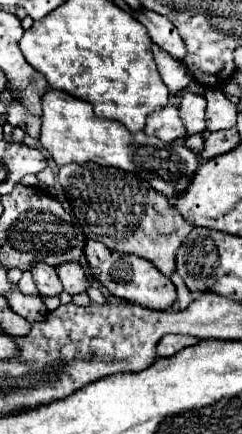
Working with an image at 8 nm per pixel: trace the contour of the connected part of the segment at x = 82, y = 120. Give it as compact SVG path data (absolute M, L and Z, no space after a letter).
M48 87L48 91L42 95L40 119L42 119L40 143L56 161L58 167L86 161L120 167L124 171L136 173L140 179L146 179L158 193L170 199L186 189L188 177L192 177L198 165L198 157L194 153L188 153L184 145L176 145L176 141L162 143L156 137L146 137L144 131L132 135L130 139L130 133L128 129L124 129L124 125L112 119L96 117L88 101L72 97L60 89Z

